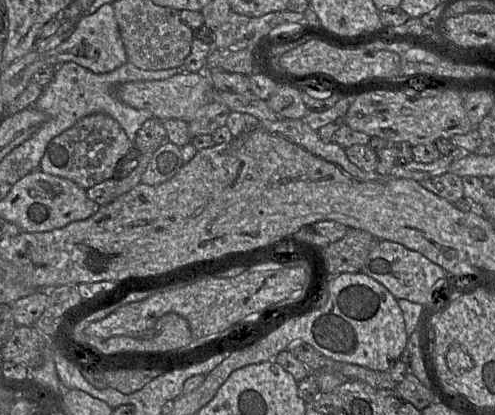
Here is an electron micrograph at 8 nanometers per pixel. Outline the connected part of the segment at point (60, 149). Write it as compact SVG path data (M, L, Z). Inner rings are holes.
M92 114L54 137L46 147L40 170L70 179L85 190L114 177L118 161L133 147L120 124L106 114Z

